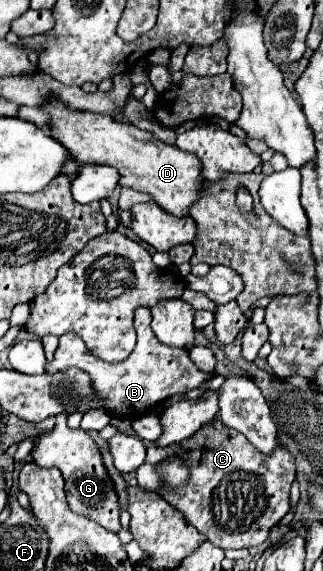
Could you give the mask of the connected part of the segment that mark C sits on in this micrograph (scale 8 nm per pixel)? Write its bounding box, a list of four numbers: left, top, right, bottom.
[159,420,295,548]

